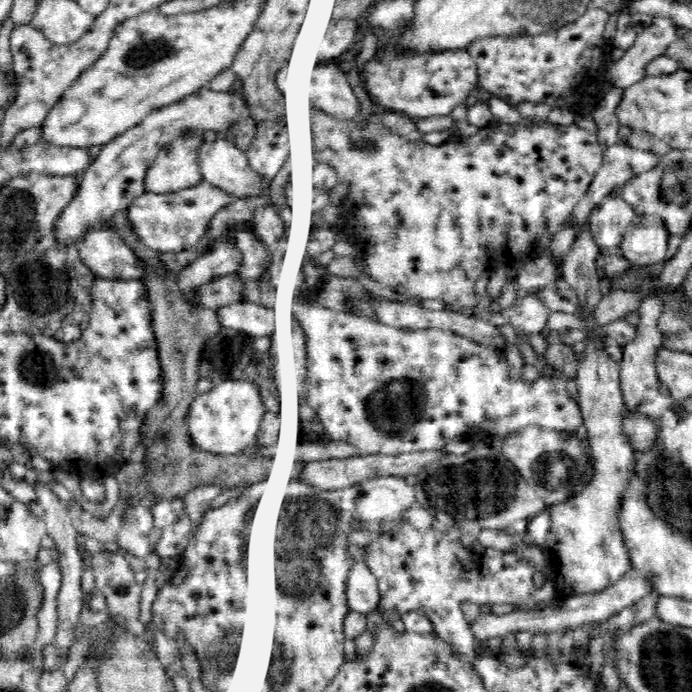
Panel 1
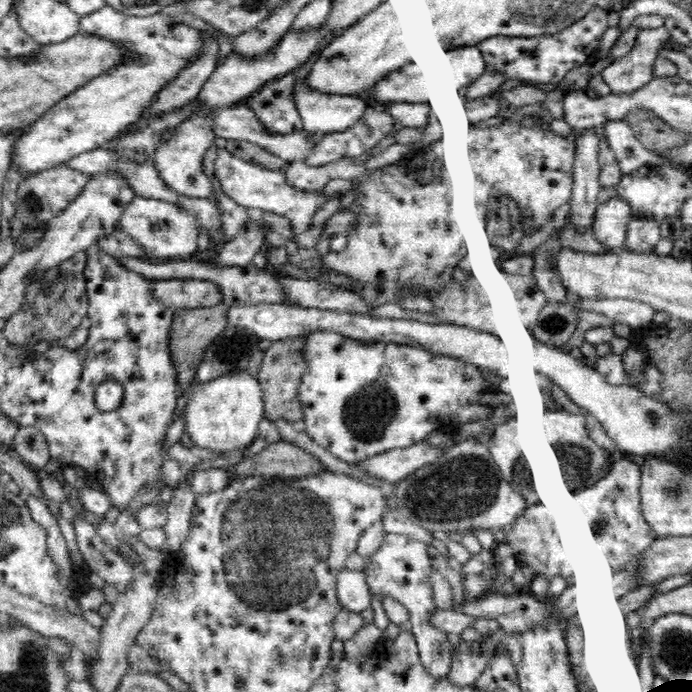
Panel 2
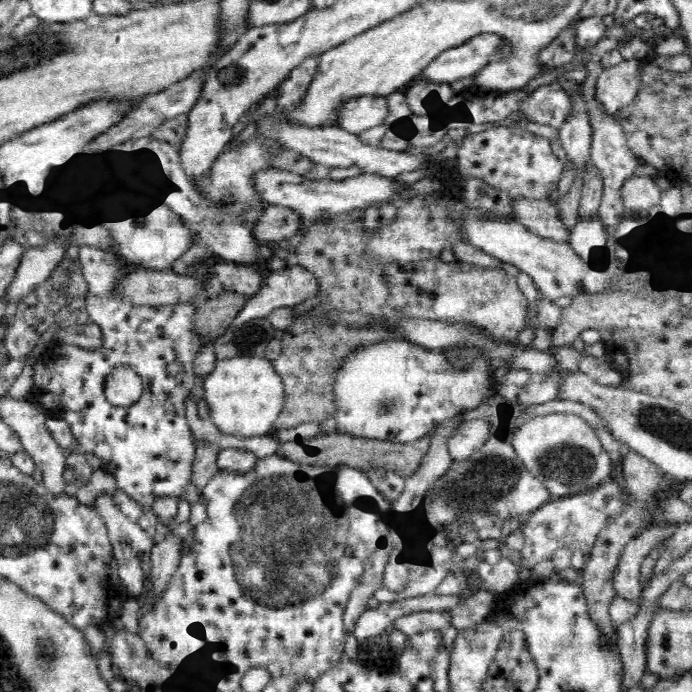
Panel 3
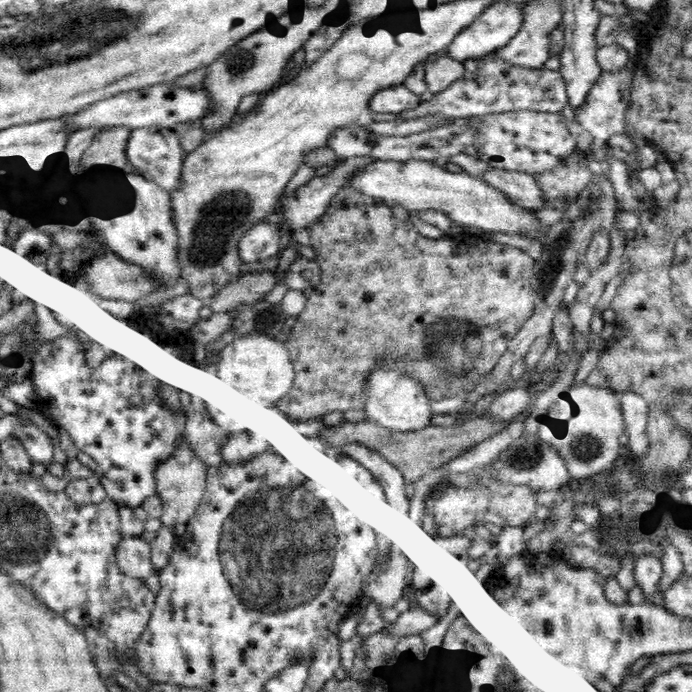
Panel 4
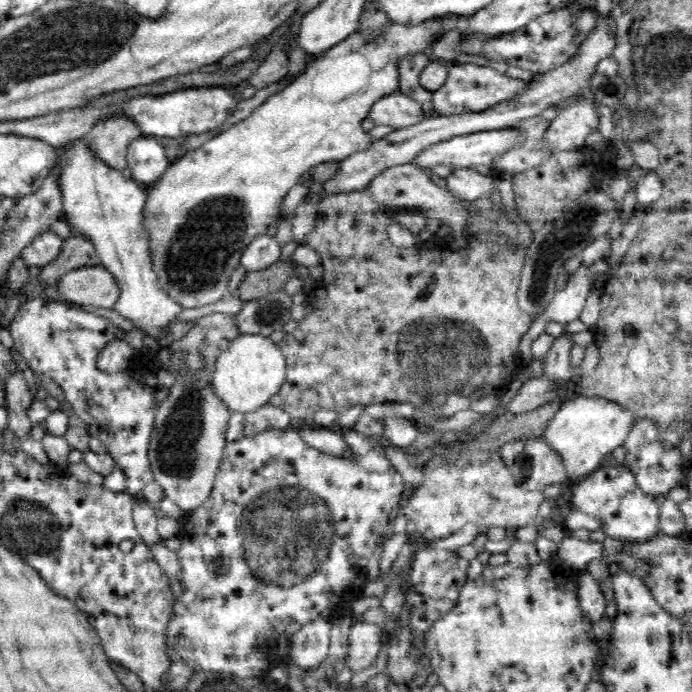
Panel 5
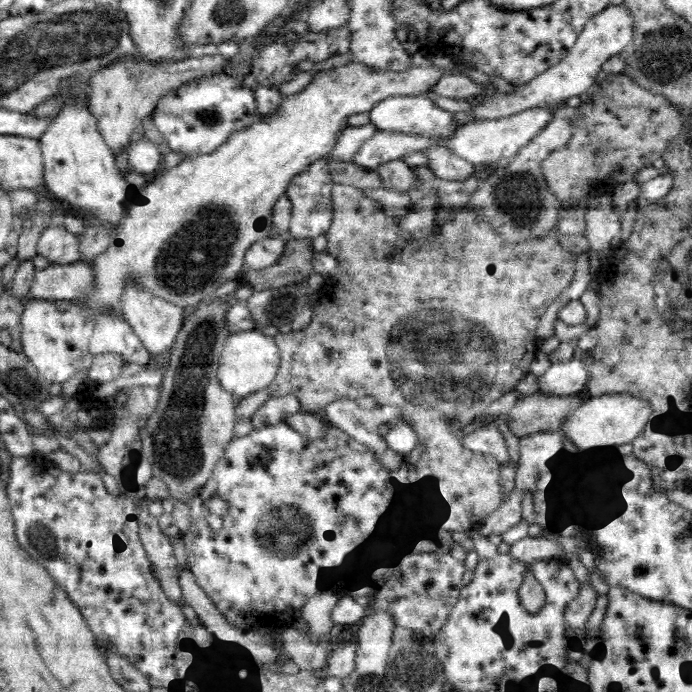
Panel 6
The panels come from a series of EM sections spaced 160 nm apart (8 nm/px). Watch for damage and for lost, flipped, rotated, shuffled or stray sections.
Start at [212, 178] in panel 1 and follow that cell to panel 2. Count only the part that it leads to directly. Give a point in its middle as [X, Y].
[242, 181]

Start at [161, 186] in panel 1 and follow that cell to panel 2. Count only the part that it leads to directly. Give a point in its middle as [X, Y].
[180, 162]

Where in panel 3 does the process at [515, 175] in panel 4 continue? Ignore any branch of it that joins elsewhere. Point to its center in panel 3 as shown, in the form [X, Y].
[541, 217]

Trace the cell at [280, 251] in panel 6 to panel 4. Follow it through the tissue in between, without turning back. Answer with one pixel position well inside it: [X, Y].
[260, 243]

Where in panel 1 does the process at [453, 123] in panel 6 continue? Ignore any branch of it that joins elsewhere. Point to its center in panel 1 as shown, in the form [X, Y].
[325, 87]

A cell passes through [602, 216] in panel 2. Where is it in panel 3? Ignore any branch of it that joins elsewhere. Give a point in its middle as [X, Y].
[588, 239]

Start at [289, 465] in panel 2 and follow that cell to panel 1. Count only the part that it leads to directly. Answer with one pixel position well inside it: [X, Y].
[173, 468]

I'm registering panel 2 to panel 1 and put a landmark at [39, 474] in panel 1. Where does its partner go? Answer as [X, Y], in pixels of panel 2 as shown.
[33, 481]

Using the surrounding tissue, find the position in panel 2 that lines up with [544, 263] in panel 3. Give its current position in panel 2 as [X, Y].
[555, 260]

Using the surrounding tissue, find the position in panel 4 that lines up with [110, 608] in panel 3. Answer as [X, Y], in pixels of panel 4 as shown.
[103, 617]

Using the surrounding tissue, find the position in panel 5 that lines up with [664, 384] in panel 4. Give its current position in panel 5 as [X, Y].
[651, 402]

